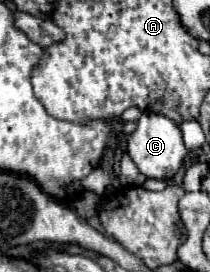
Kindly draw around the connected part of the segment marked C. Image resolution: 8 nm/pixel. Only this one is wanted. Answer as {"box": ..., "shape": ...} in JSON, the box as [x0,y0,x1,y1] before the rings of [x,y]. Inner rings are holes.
{"box":[128,112,186,180],"shape":[[[144,112],[142,118],[136,124],[136,130],[128,136],[128,154],[134,160],[134,164],[138,166],[138,170],[146,176],[146,178],[156,178],[156,180],[164,180],[164,178],[172,178],[186,156],[186,146],[182,142],[182,132],[180,128],[166,116],[162,114],[154,114],[154,112]]]}

